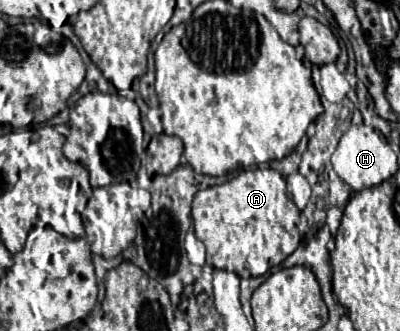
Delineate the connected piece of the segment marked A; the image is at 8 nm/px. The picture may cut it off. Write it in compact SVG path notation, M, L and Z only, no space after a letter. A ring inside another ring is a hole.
M257 168L257 170L243 170L233 180L209 186L205 190L199 190L193 196L193 228L195 236L205 244L207 248L207 264L221 268L221 270L233 270L241 278L257 277L267 274L271 268L279 266L301 242L301 234L297 230L299 224L299 210L293 204L293 200L287 196L285 180L283 176L273 168Z

